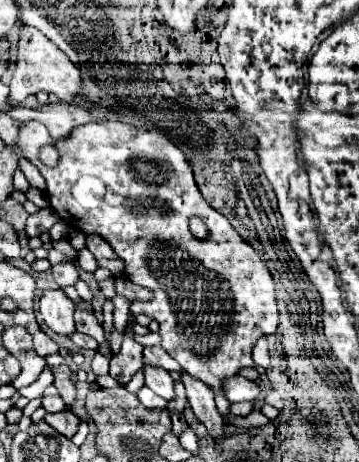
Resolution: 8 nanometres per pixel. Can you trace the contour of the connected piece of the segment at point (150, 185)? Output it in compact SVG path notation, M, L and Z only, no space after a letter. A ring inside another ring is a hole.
M26 122L20 128L18 146L22 156L36 164L36 168L44 176L52 210L64 222L70 222L84 234L102 236L124 260L124 276L134 284L148 286L150 290L154 290L154 298L150 302L134 302L130 310L132 314L146 314L160 324L162 348L190 376L222 392L222 378L234 376L240 368L256 366L250 356L254 342L260 336L274 334L278 328L278 308L272 276L264 266L262 258L252 250L252 246L244 242L240 234L232 228L232 224L202 198L194 182L192 168L184 158L184 152L168 136L154 130L140 130L122 122L92 122L74 128L72 134L68 134L66 138L54 140L44 124ZM46 144L58 148L58 166L50 168L40 162L38 154L40 148ZM146 194L150 194L150 198L156 196L164 202L170 202L174 218L158 222L158 218L138 218L138 214L130 214L130 210L126 210L124 204L130 202L130 198L146 198ZM190 218L204 220L208 228L208 236L204 240L198 240L190 232Z

